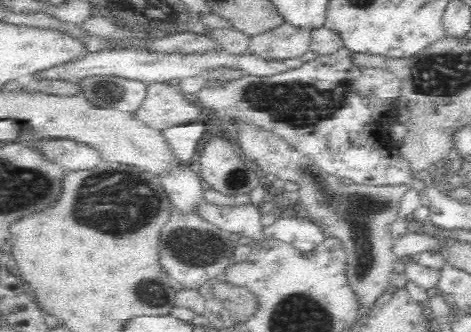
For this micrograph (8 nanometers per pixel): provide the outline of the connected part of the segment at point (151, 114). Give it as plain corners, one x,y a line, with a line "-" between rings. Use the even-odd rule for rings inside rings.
153,83
147,86
145,102
134,114
150,128
164,130
169,126
194,123
205,110
192,97
182,94
167,83

